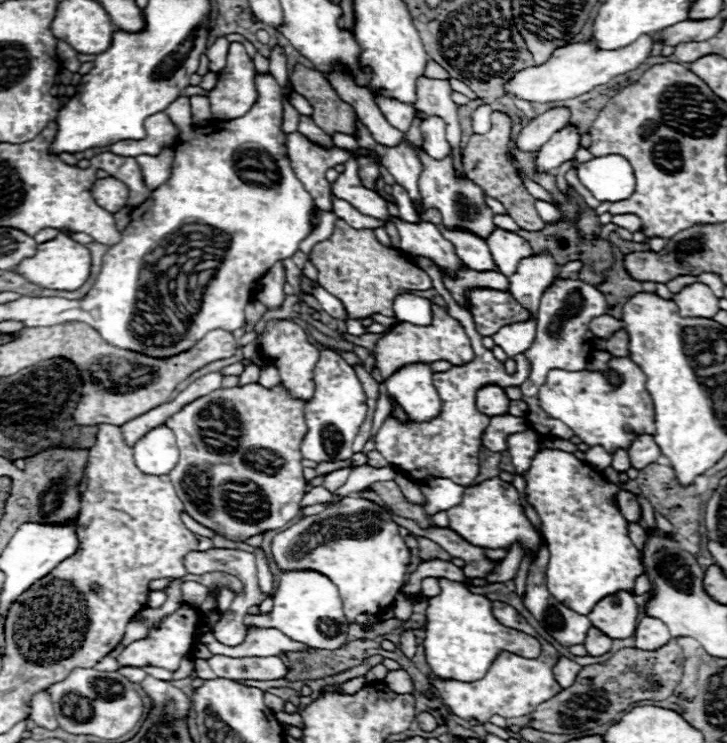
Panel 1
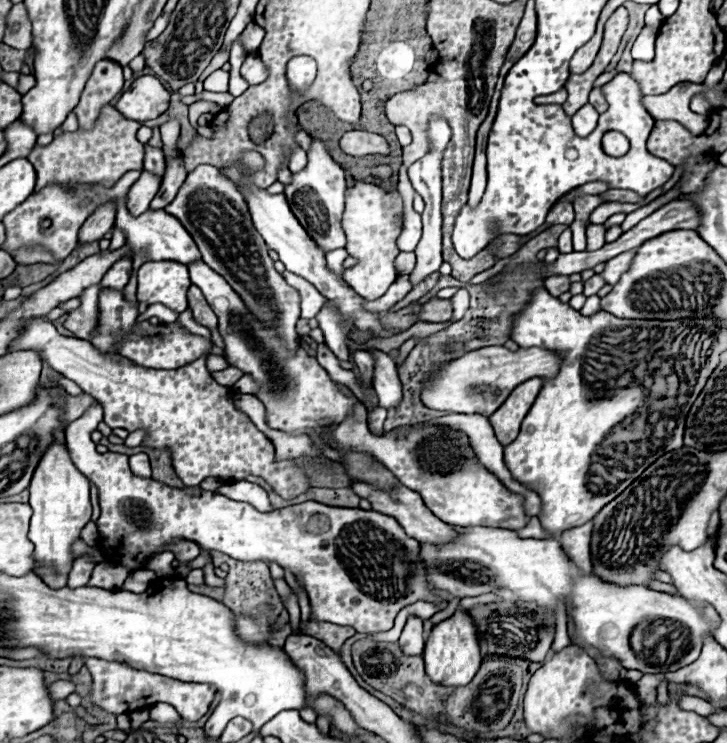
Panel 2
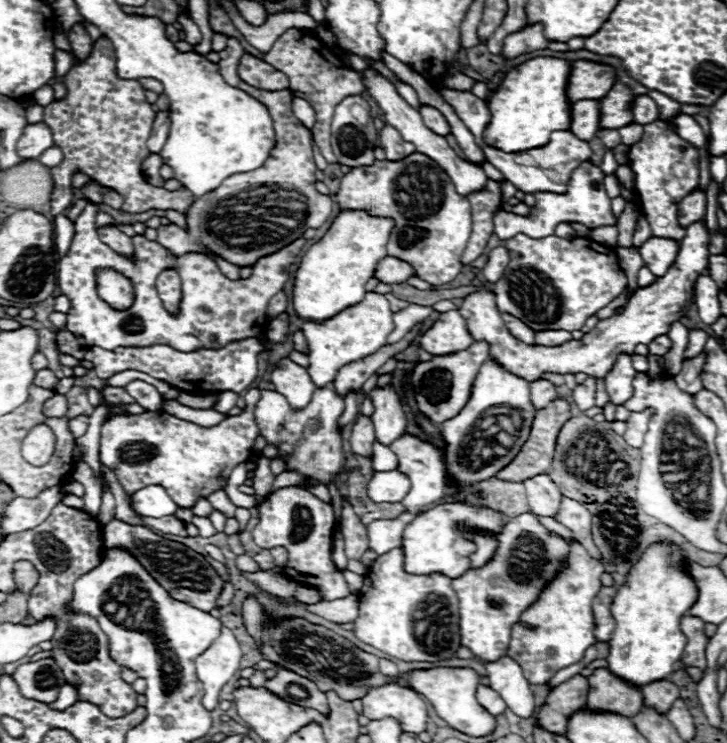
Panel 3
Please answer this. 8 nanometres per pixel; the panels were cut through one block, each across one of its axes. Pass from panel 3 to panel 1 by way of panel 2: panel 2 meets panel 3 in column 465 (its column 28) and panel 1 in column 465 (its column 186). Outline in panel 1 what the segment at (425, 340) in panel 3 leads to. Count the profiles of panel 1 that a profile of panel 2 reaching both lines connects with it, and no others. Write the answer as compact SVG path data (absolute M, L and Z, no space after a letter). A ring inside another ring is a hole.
M414 256L414 262L432 278L432 288L444 298L448 314L452 318L460 320L460 324L466 330L472 348L474 348L474 360L464 364L464 366L452 366L446 372L434 372L434 386L440 392L440 400L442 400L442 410L436 418L432 418L428 422L400 424L390 414L384 420L382 428L376 432L374 446L388 460L388 464L392 464L396 470L408 474L408 478L412 478L418 484L422 484L426 480L426 476L434 476L434 478L450 478L462 486L470 486L480 472L480 458L478 458L480 446L482 446L480 434L484 432L484 428L490 422L490 418L484 416L482 412L478 412L478 408L476 408L476 392L488 384L502 386L502 388L520 386L528 376L530 364L522 356L518 366L516 366L516 374L514 376L506 374L504 364L494 358L492 350L482 346L482 336L476 332L476 326L474 326L470 312L460 308L456 304L456 300L446 292L444 282L442 282L442 274L434 266L434 262L430 258L424 258L424 256Z

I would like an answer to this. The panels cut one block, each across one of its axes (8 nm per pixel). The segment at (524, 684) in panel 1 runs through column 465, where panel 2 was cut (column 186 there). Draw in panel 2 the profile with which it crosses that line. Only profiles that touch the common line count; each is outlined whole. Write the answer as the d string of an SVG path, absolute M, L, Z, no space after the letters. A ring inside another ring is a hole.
M86 658L86 668L92 676L92 702L112 714L124 714L138 708L150 708L156 702L166 702L176 708L176 712L184 720L200 720L206 712L210 702L214 700L216 690L210 684L196 684L196 682L180 682L168 676L128 668L120 662L100 660L100 658Z

